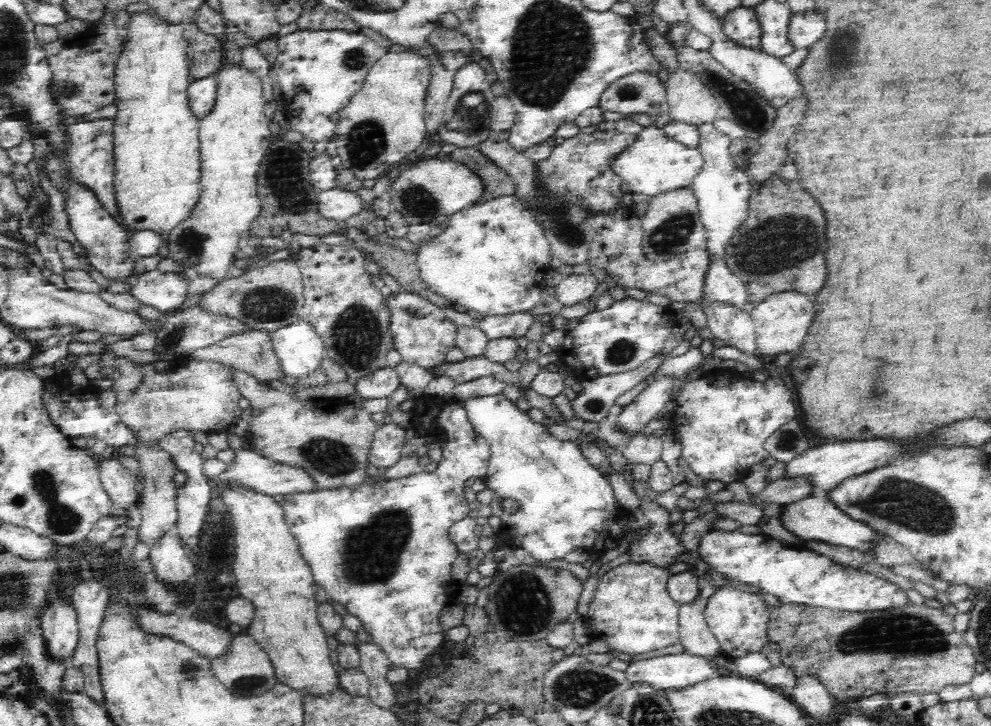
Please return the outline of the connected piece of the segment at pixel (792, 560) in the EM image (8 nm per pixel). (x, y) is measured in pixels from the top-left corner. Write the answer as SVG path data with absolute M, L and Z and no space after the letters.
M712 529L700 537L697 553L697 558L721 574L725 583L742 582L756 586L786 604L835 611L867 611L897 607L908 601L904 589L893 582L834 562L803 546L788 546L763 532L745 534L736 530Z

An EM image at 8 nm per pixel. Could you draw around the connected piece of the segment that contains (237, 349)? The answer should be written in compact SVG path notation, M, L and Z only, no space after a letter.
M253 329L250 332L244 332L244 334L238 334L238 336L235 334L234 336L228 336L228 338L218 341L214 345L190 350L188 356L191 360L197 360L198 362L200 360L220 362L237 370L244 370L254 376L260 383L264 383L266 387L280 384L280 382L285 384L291 382L273 349L271 333L265 330Z

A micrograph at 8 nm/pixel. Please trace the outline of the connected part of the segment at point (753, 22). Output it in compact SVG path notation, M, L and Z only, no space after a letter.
M740 4L728 10L723 16L723 30L733 42L741 46L749 48L761 46L761 25L753 7Z

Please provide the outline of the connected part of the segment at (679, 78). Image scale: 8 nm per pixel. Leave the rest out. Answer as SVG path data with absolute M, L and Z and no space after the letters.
M679 67L669 74L665 93L672 121L701 125L713 123L719 118L717 110L720 102L708 85L690 69Z

